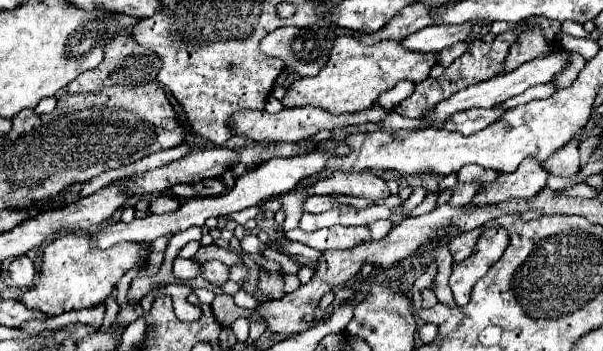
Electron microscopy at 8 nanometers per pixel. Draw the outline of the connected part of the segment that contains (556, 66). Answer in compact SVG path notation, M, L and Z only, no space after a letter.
M554 54L554 56L546 56L546 58L538 58L538 60L532 60L528 64L522 64L520 68L508 72L508 74L502 74L502 76L494 76L486 82L480 82L480 84L474 84L474 86L468 86L460 92L456 92L454 96L450 96L448 100L442 100L438 102L434 108L426 110L424 112L424 118L426 122L432 126L432 128L444 128L444 124L452 118L452 114L456 112L466 112L466 110L472 110L472 108L494 108L498 104L502 104L504 100L512 98L512 96L518 96L522 94L524 90L536 86L536 84L546 84L552 80L552 76L556 72L560 72L564 66L568 64L568 56L566 54Z

